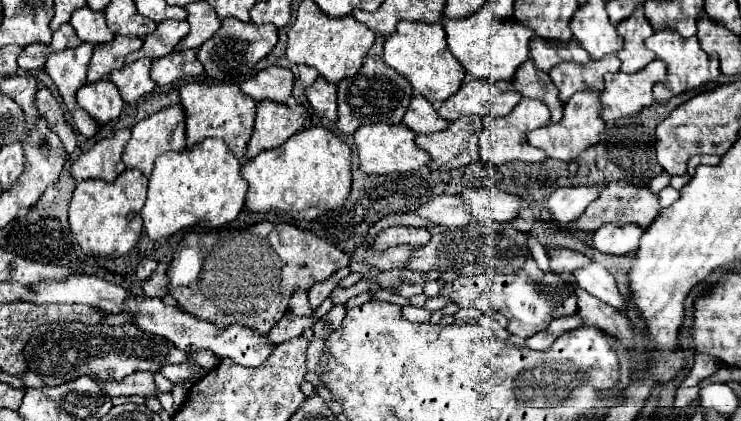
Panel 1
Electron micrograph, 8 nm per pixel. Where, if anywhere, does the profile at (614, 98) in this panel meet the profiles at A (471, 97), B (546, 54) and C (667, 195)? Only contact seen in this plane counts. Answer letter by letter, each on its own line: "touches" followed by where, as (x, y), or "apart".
A: apart
B: apart
C: apart

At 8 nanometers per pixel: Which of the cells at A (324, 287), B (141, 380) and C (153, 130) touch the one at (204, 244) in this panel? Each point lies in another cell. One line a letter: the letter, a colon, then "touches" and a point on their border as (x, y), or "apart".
A: touches (318, 282)
B: apart
C: apart

